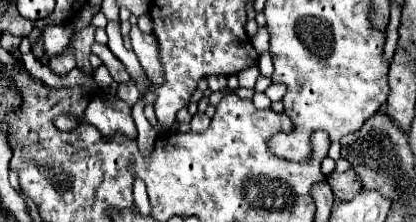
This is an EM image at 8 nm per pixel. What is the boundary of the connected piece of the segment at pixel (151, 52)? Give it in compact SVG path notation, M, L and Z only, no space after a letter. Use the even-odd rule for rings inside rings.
M137 25L131 27L131 45L137 59L143 63L147 77L151 83L163 83L163 65L159 61L159 49L155 45L155 35L145 35L139 31Z

